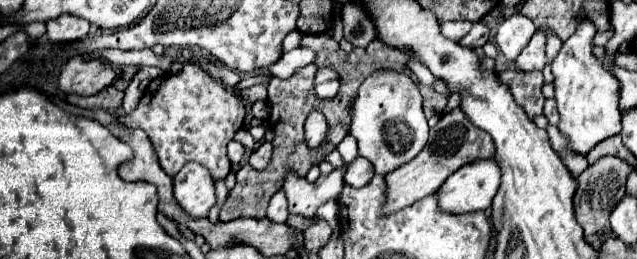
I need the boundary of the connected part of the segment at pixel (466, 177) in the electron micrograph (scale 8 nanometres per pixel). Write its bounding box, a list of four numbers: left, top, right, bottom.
[438,160,500,214]

